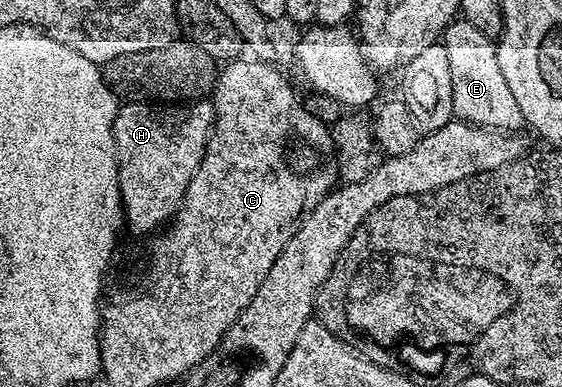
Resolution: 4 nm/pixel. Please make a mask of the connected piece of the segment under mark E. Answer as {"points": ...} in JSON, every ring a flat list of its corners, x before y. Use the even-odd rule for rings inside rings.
{"points":[[455,20,446,27,446,31,442,33,440,45,444,48,444,52,448,54,448,72,452,74,452,108,454,109,454,118,471,122,477,126,488,126,491,130,504,130,507,132,518,132,523,129,524,123,520,107,516,105,516,100,512,96,512,92,508,88,507,82,504,80,504,72,500,72,500,60,498,59,498,48,495,39,484,36,484,32,480,32,480,28,476,28,472,24,468,24,464,20]]}

